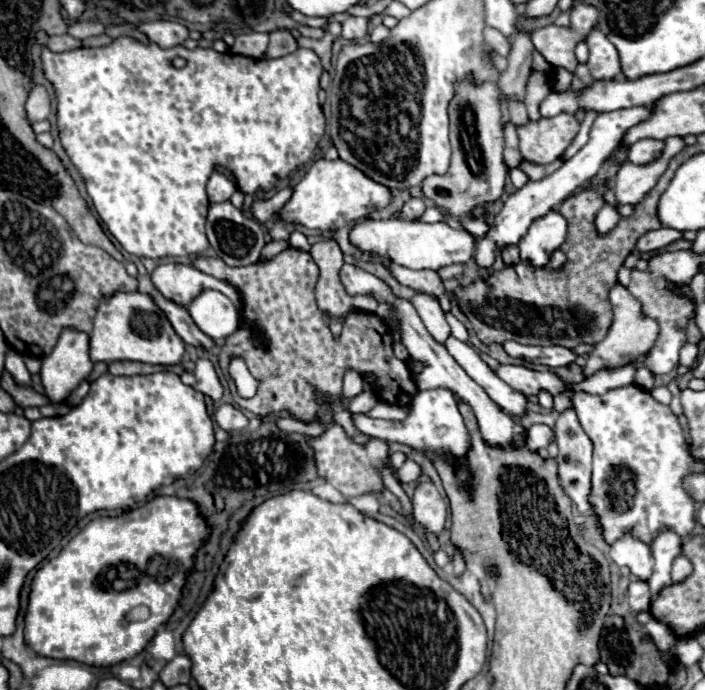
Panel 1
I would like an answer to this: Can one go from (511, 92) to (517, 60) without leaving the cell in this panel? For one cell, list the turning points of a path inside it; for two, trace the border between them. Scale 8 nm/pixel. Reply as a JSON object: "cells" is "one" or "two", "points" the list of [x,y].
{"cells":"one","points":[[512,76]]}

